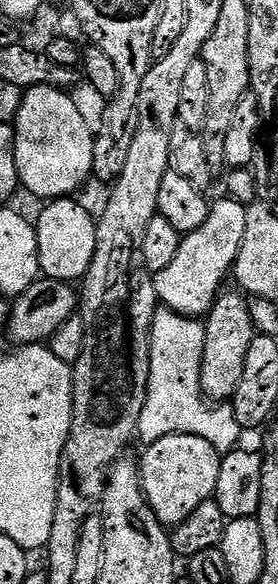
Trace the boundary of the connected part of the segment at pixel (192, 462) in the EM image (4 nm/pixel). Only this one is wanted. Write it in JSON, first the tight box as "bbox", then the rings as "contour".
{"bbox":[137,435,221,526],"contour":[[[169,435],[157,439],[142,451],[143,458],[138,458],[137,461],[141,487],[153,515],[157,515],[163,526],[180,525],[189,515],[193,515],[193,511],[197,511],[197,507],[201,507],[201,503],[214,498],[217,475],[221,475],[221,455],[213,447],[213,443],[208,443],[197,435]]]}

